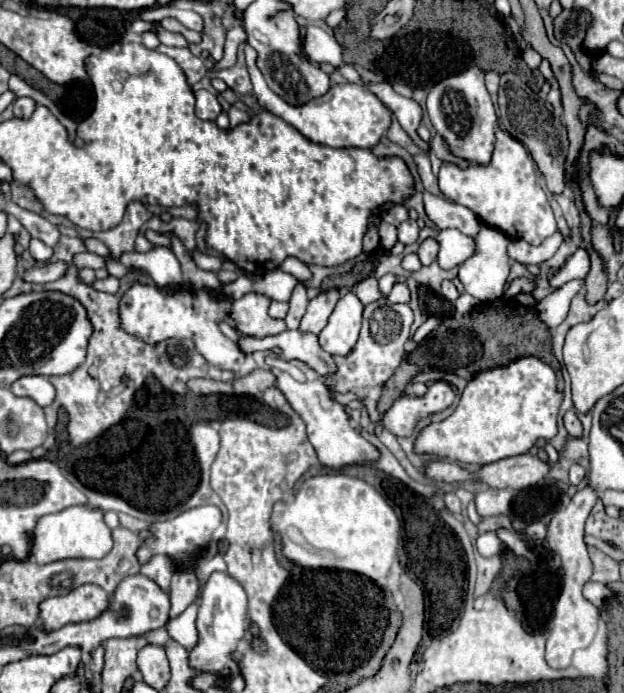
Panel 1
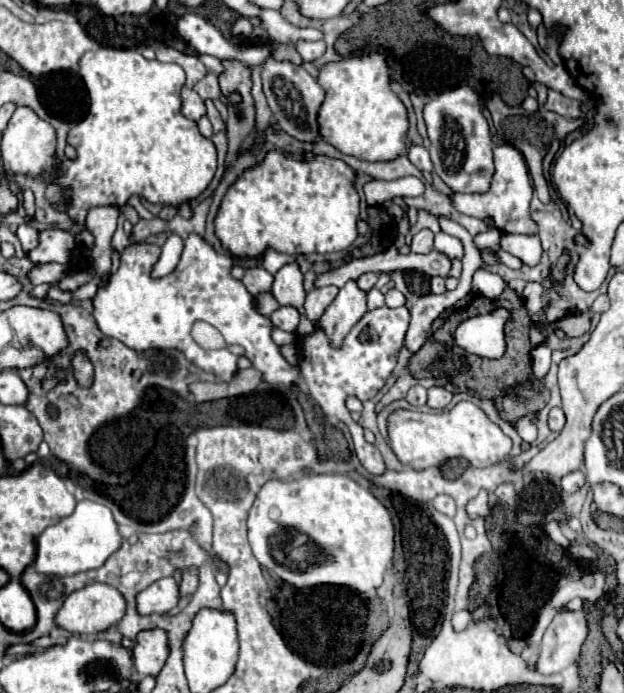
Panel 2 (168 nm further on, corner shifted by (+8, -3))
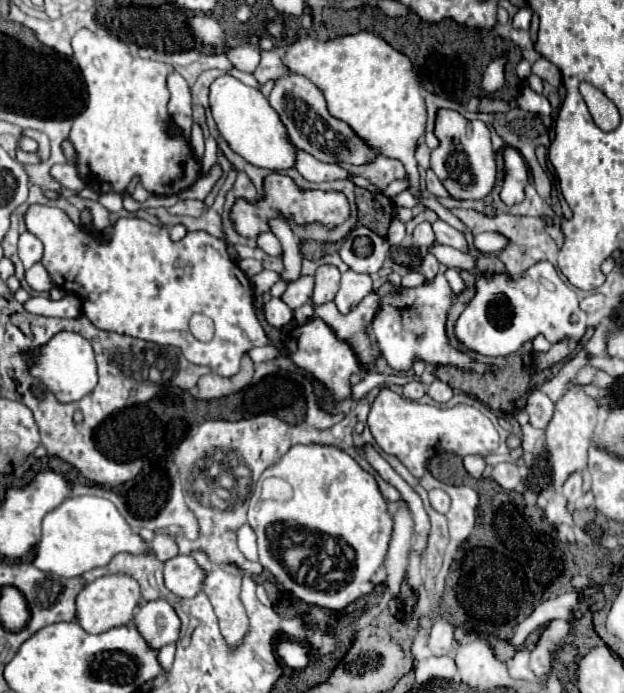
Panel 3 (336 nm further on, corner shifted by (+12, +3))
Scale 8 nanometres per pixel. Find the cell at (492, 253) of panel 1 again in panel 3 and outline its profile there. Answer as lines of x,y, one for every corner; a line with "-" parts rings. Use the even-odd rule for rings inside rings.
438,274
432,282
426,282
418,288
410,288
410,290
400,290
400,286
382,286
380,290
376,290
380,296
380,308
374,316
372,322
372,332
376,336
378,348
384,356
384,360
396,370
396,372
404,372
408,368
412,368
412,360
418,356
424,362
436,366
436,364
452,364
464,370
474,368
476,372
484,372
488,366
474,362
468,354
452,348
448,344
446,332
444,332
444,316
448,312
448,308
452,306
452,292
450,292
450,284
444,278
444,274

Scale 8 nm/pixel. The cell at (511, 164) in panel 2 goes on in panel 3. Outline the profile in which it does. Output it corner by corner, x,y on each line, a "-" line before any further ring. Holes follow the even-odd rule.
512,146
504,148
502,158
504,158
506,176
504,176
504,184
500,190
500,200
506,206
512,206
524,200
524,188
529,182
529,172
524,158

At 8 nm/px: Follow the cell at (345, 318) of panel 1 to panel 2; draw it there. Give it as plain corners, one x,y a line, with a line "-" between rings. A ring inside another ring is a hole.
350,280
344,288
340,288
336,300
326,308
318,324
324,332
328,332
332,344
342,344
342,338
366,312
366,292
358,288
356,280

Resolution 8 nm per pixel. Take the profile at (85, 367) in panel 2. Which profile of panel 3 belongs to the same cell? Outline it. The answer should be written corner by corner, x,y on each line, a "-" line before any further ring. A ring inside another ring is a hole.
60,332
56,334
46,346
38,350
38,358
30,362
32,376
40,378
60,402
76,402
82,396
90,394
96,386
96,360
94,350
86,338
74,332

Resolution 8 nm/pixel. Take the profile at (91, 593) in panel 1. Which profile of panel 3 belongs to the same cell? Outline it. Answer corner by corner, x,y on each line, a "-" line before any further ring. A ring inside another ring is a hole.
112,574
96,578
94,582
86,584
80,594
76,596
76,622
90,634
100,634
116,626
124,626
132,620
132,612
140,600
140,586
132,576
126,574

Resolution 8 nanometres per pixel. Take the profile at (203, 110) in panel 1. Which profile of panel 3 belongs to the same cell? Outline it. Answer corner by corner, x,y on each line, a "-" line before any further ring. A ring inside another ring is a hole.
172,72
168,76
168,90
170,90
170,102
168,102
168,112
172,114
174,122
178,128
190,136
190,126
192,126
192,92
186,84
186,80
178,74

